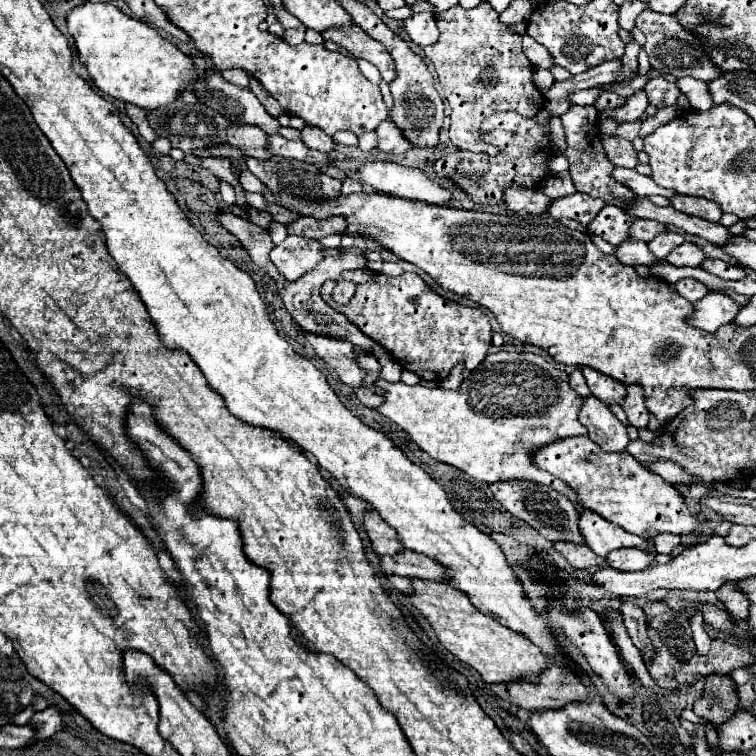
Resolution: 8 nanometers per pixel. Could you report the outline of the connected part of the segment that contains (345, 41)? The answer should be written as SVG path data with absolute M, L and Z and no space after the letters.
M356 24L342 26L342 28L328 28L322 32L322 36L324 36L324 40L336 42L336 44L348 48L354 56L372 62L380 70L382 78L386 82L392 82L394 60L390 58L386 48L380 46L380 42L374 42L368 34L362 34L362 30Z

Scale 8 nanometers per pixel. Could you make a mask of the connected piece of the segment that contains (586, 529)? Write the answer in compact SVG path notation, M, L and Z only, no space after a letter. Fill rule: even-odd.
M584 508L578 510L578 530L582 538L586 538L584 542L590 546L590 550L604 558L608 552L618 550L618 548L630 548L630 546L644 548L646 546L644 538L636 534L626 534L626 530L622 530L620 526L606 522L602 516Z

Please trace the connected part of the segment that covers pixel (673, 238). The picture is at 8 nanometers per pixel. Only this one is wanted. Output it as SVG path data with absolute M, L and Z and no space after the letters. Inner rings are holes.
M666 230L662 234L658 234L650 244L650 252L656 256L656 258L666 258L666 254L670 254L670 250L674 250L676 246L680 246L684 242L684 236L674 232L674 230Z

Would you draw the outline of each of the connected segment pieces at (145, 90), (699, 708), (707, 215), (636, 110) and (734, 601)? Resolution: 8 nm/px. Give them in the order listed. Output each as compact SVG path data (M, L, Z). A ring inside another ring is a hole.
M80 4L66 14L68 32L74 38L78 58L90 78L110 98L140 108L166 106L178 98L182 86L196 78L192 60L148 24L134 20L112 4Z
M710 674L704 678L704 692L694 700L692 710L708 722L720 726L734 716L738 702L740 698L732 680L722 674Z
M674 194L674 198L670 200L670 206L674 206L684 214L704 218L708 222L718 222L722 216L722 208L716 202L696 198L696 196L686 196L686 194Z
M640 90L640 92L636 92L632 98L628 98L628 102L626 102L624 106L614 108L612 112L611 110L605 110L600 113L599 118L614 118L614 120L620 122L620 124L624 124L624 122L636 122L636 120L642 116L642 112L646 110L646 106L648 106L646 94L644 94L644 90Z
M728 582L726 586L720 586L716 590L716 600L726 606L728 616L730 616L732 622L740 622L748 614L750 602L748 602L746 594L742 594L740 590L732 590L732 586L734 586L734 582Z

